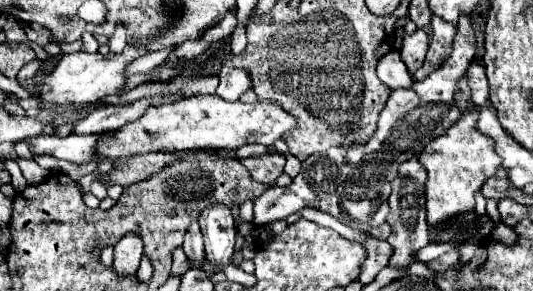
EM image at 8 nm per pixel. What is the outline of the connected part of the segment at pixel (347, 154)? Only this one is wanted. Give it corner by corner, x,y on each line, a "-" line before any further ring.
462,16
456,28
452,54
444,60
444,64
432,72
426,80
414,82
412,88
398,88
390,94
386,108
380,114
378,130
366,144
350,146
350,148
330,148
326,154
314,154
302,162
300,174
292,180
288,188
270,186
262,196
254,200
254,226
266,226
276,220
290,216
306,206
318,208
322,212
338,218
338,206
344,222
352,228
368,232
372,226
378,226
386,220
390,180
396,178
396,168
406,162
412,154
420,152
424,144
444,134
462,114
456,108
454,92
458,80
464,76
466,68
474,60
474,30
472,18

